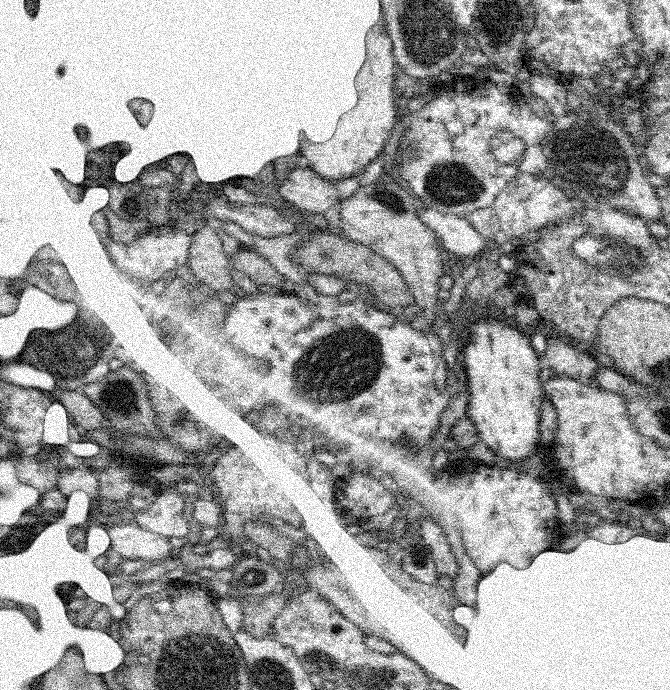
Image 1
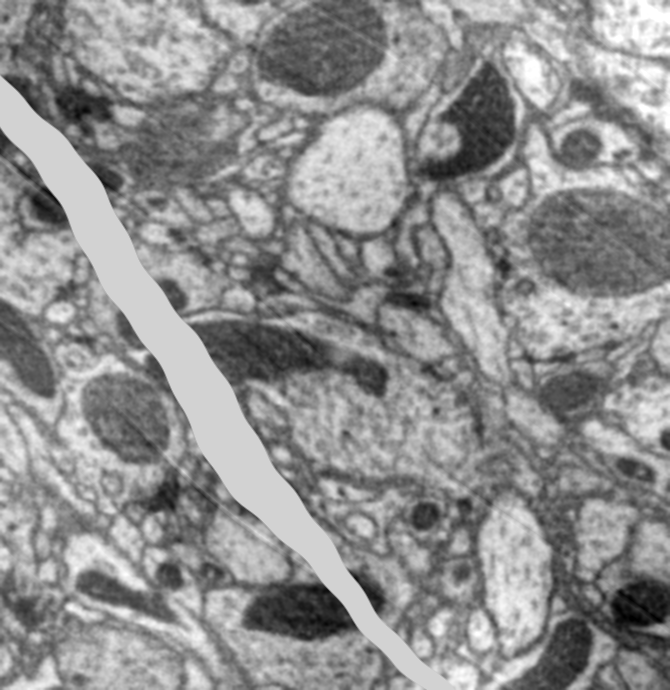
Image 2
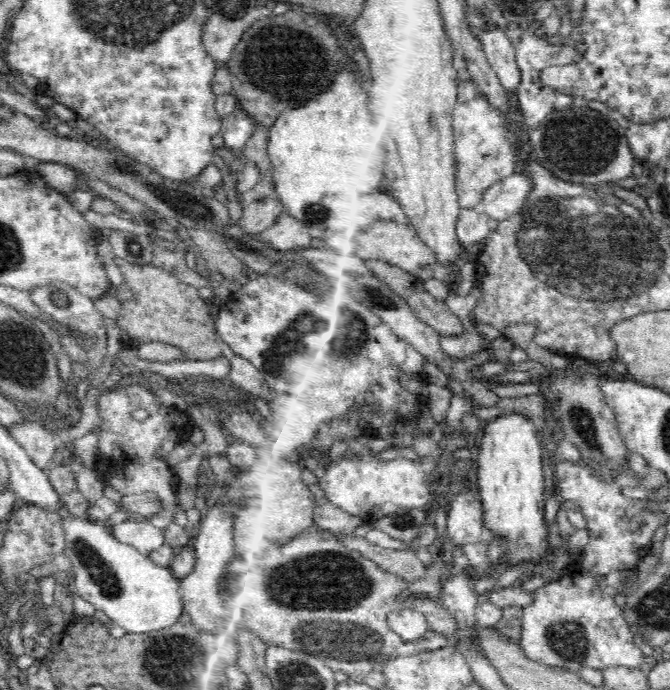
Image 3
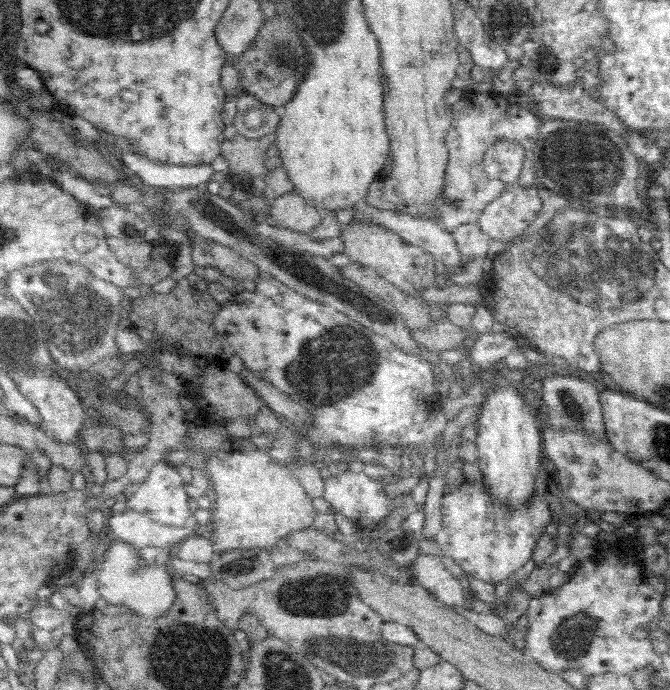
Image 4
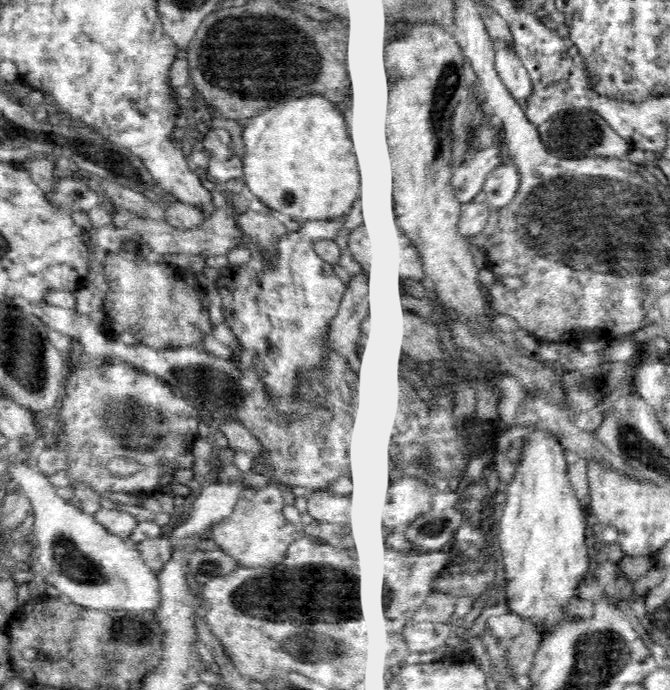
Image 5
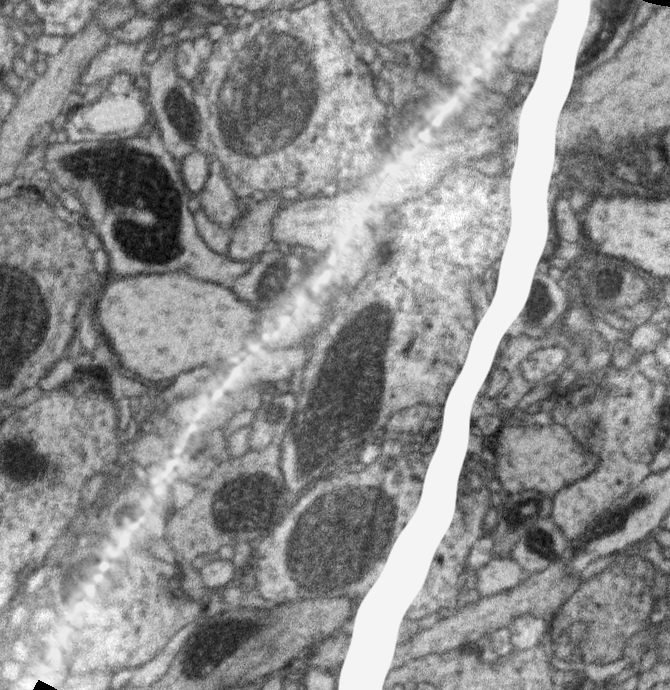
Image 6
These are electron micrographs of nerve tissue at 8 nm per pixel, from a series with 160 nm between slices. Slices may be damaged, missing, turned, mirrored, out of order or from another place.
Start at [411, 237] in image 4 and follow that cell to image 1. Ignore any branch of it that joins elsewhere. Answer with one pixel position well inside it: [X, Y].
[458, 236]

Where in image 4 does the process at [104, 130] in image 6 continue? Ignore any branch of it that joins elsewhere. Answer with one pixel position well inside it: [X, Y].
[468, 26]

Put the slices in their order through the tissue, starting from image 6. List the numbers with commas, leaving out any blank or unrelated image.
6, 2, 5, 3, 4, 1

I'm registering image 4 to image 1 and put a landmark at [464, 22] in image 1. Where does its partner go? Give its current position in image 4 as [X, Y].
[463, 34]

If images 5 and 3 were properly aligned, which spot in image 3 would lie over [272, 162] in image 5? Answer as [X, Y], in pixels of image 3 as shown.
[298, 175]

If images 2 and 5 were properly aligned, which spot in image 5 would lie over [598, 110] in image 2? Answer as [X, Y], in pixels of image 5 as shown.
[576, 104]

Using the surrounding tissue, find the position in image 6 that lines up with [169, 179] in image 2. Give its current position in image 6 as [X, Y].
[110, 490]

